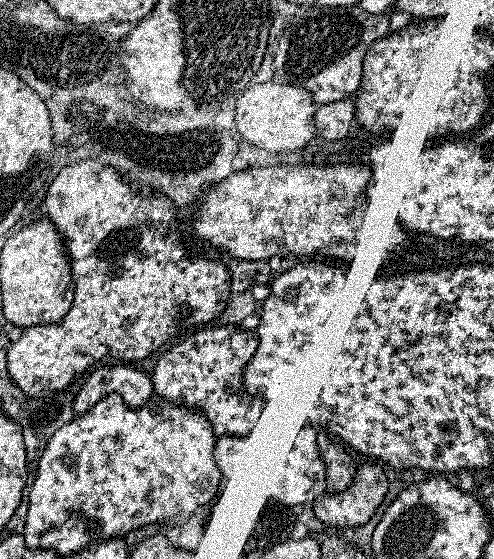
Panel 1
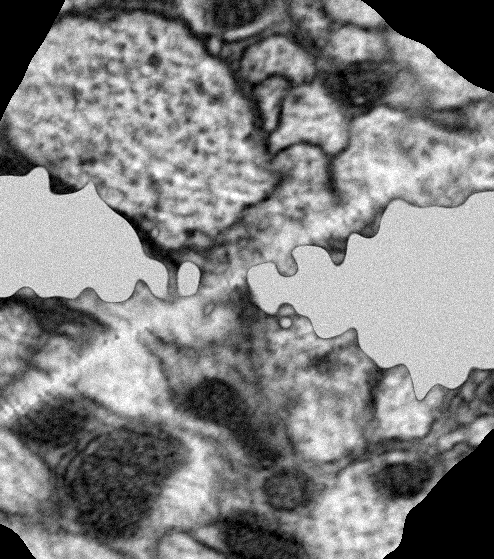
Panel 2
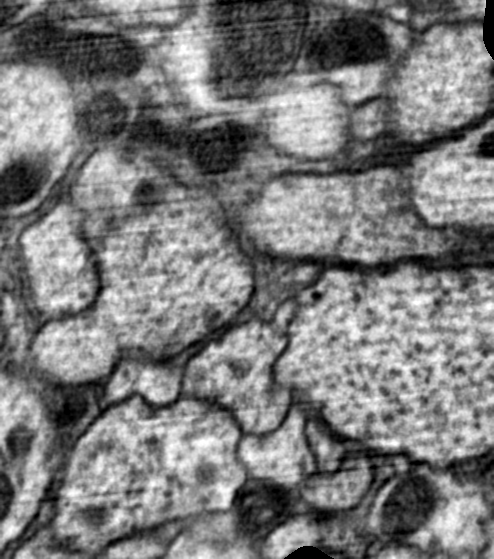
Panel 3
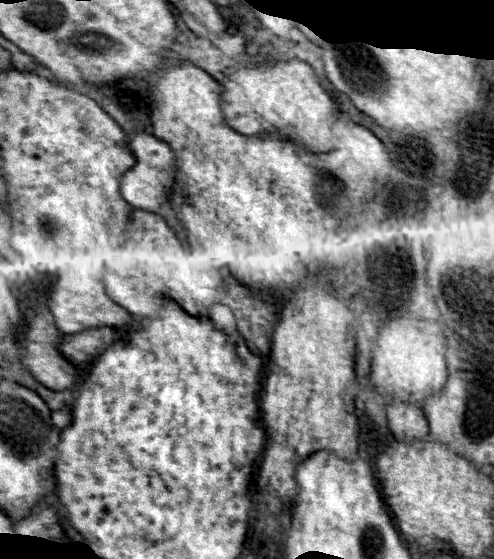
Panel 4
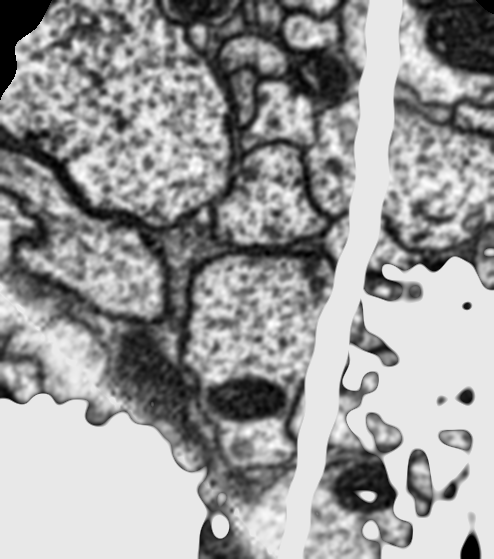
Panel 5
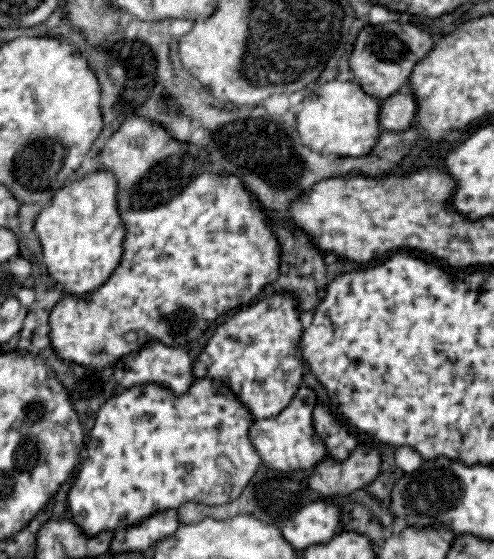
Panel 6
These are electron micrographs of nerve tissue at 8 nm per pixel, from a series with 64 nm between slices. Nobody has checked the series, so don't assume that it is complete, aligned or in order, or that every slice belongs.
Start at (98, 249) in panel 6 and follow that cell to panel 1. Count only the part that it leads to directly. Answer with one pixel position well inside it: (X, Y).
(36, 279)

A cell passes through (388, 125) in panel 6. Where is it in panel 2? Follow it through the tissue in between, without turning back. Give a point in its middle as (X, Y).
(61, 353)

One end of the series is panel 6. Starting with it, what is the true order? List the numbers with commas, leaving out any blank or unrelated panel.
6, 5, 4, 3, 2, 1

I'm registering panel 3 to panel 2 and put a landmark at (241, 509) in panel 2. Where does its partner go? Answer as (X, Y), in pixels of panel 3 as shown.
(129, 76)

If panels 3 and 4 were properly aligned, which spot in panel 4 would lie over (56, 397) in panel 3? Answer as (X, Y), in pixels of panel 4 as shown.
(136, 81)

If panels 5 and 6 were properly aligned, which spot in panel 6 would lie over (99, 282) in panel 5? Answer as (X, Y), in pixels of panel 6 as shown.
(351, 199)

